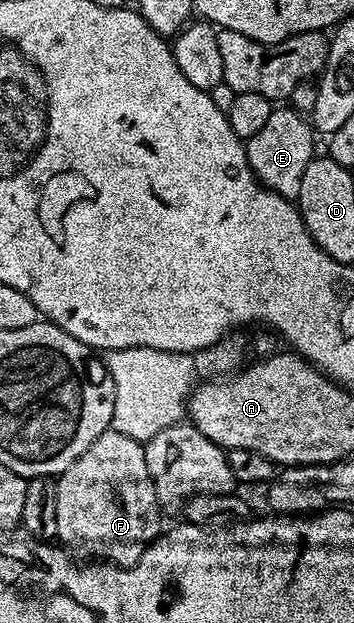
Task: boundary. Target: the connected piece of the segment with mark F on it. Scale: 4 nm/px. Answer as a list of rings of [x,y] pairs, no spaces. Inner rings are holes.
[[[113,429],[102,432],[57,478],[57,495],[55,496],[55,524],[57,525],[56,541],[70,551],[82,550],[85,554],[94,554],[97,558],[106,558],[106,563],[117,568],[128,568],[137,563],[150,542],[162,533],[160,520],[162,511],[155,496],[155,484],[151,484],[151,472],[147,472],[145,448],[142,443],[131,440]]]

